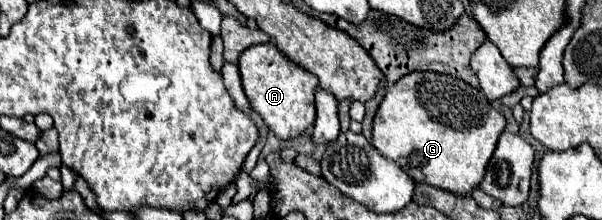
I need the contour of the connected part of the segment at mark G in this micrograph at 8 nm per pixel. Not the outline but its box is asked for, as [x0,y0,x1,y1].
[372,72,506,196]

